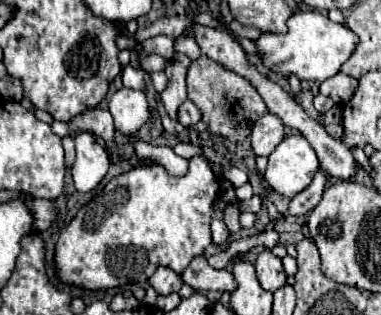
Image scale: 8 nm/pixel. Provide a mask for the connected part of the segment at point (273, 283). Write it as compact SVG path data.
M268 249L256 259L256 275L258 275L262 289L266 289L270 293L274 293L286 285L286 271L282 267L282 259L274 257L272 251L268 251Z

